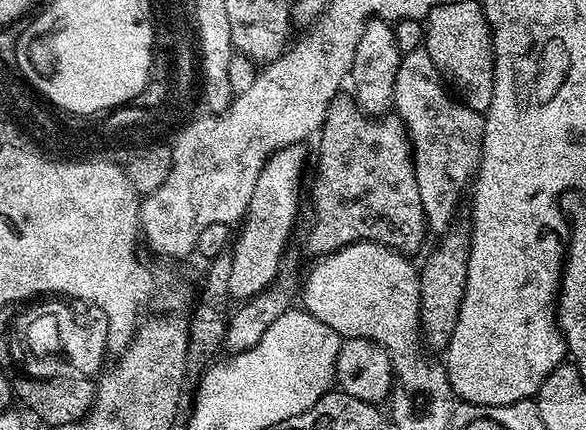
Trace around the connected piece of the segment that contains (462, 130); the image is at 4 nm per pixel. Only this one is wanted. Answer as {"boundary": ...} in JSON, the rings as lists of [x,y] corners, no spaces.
{"boundary":[[[426,47],[400,55],[393,112],[403,121],[411,139],[417,190],[421,194],[428,229],[435,234],[449,232],[456,223],[463,191],[466,188],[468,191],[479,171],[483,157],[484,113],[469,110],[469,106],[452,95],[437,66],[433,66],[433,58],[429,58]]]}

